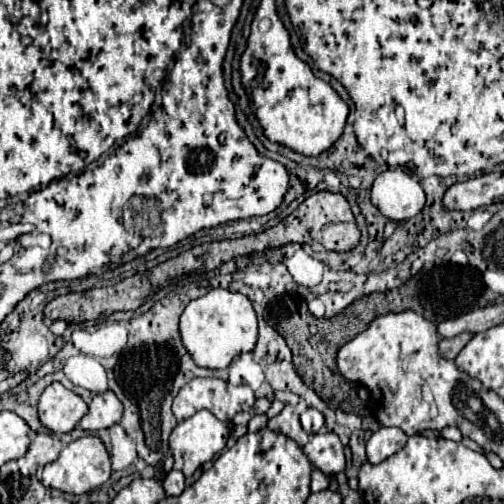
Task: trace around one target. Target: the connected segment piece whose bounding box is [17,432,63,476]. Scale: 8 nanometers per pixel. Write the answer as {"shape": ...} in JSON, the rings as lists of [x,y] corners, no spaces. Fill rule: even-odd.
{"shape":[[[51,432],[37,434],[35,440],[31,442],[27,454],[17,460],[21,474],[23,476],[35,476],[35,472],[39,468],[43,468],[45,464],[57,460],[61,450],[63,450],[63,444],[55,434],[51,434]]]}

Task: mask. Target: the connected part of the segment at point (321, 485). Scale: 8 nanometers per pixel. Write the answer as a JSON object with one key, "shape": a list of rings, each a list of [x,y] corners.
{"shape":[[[313,470],[311,474],[311,492],[319,492],[331,486],[331,476],[323,474],[321,470]]]}

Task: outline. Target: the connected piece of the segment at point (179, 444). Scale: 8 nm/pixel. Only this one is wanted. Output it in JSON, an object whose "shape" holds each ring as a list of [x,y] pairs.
{"shape":[[[199,410],[191,418],[179,422],[169,438],[175,458],[175,470],[191,476],[201,464],[209,462],[225,448],[229,430],[209,410]]]}

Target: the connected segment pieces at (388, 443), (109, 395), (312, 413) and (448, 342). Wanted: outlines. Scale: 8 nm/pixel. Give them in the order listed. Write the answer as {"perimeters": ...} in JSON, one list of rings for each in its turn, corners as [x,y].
{"perimeters":[[[[391,426],[391,428],[379,428],[367,442],[367,462],[379,464],[399,452],[407,442],[407,434],[403,430]]],[[[107,390],[91,400],[89,412],[81,418],[79,426],[83,430],[103,430],[117,424],[121,416],[123,416],[123,404],[111,390]]],[[[307,408],[303,414],[301,414],[301,424],[303,428],[307,430],[307,434],[317,434],[323,426],[325,426],[325,418],[319,410],[315,408]]],[[[463,332],[455,338],[443,338],[439,342],[439,354],[443,354],[443,358],[457,358],[457,354],[463,350],[463,346],[473,338],[471,332]]]]}

